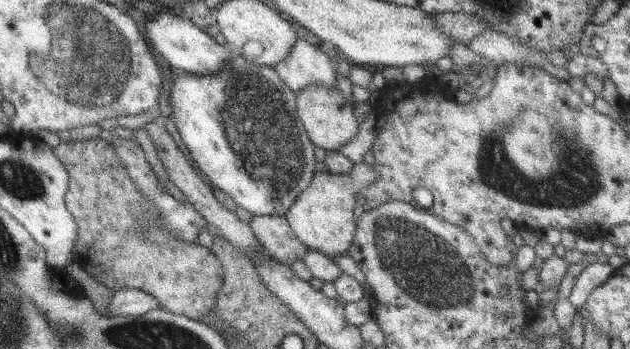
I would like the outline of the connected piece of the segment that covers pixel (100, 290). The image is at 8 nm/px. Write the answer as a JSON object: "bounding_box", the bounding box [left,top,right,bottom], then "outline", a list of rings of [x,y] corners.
{"bounding_box":[64,262,116,316],"outline":[[[76,262],[73,266],[69,264],[64,271],[67,277],[82,285],[84,295],[92,300],[94,309],[99,314],[108,316],[108,306],[116,290],[99,283]]]}

